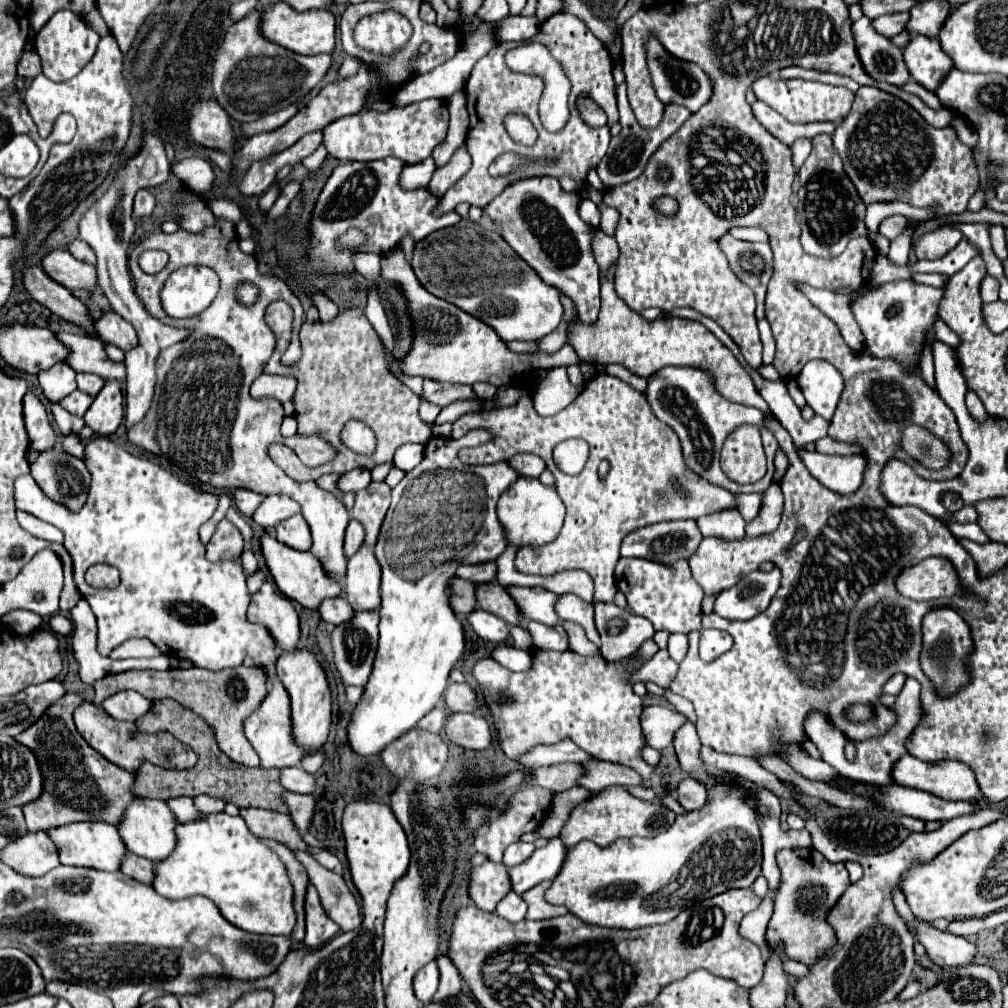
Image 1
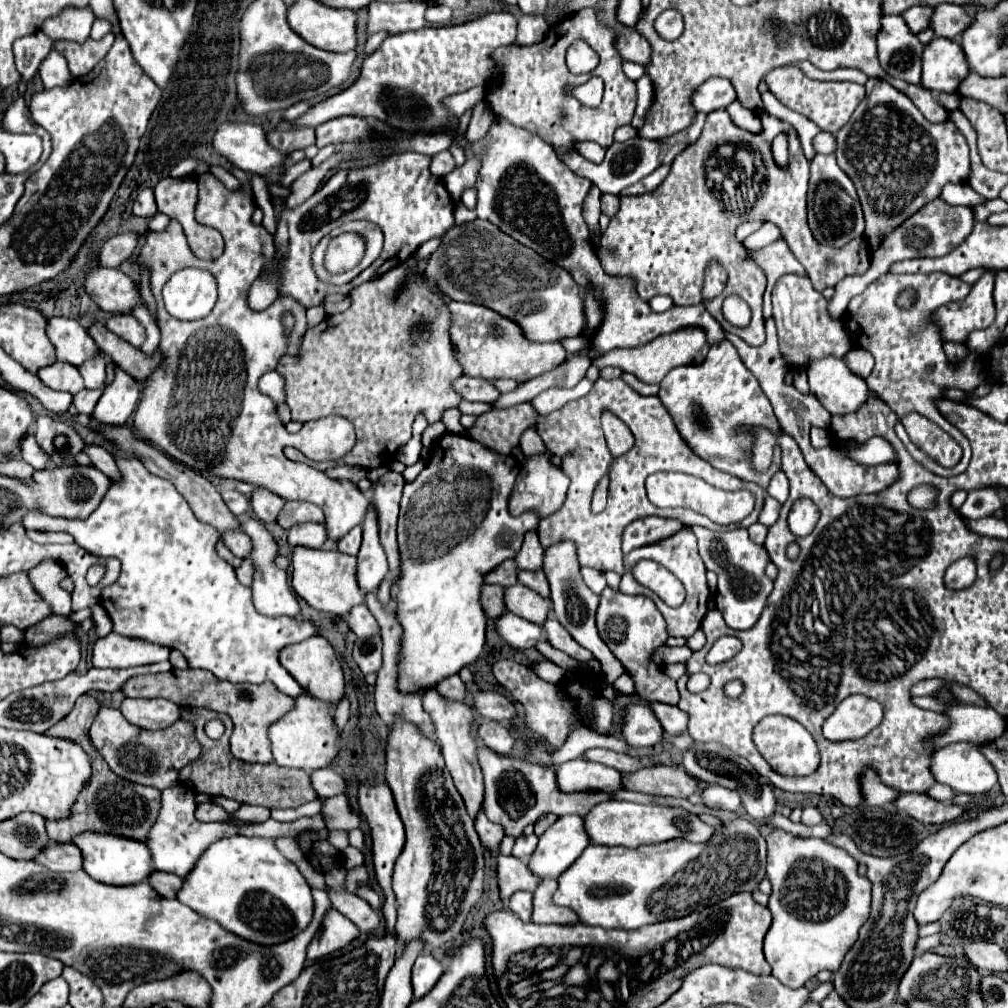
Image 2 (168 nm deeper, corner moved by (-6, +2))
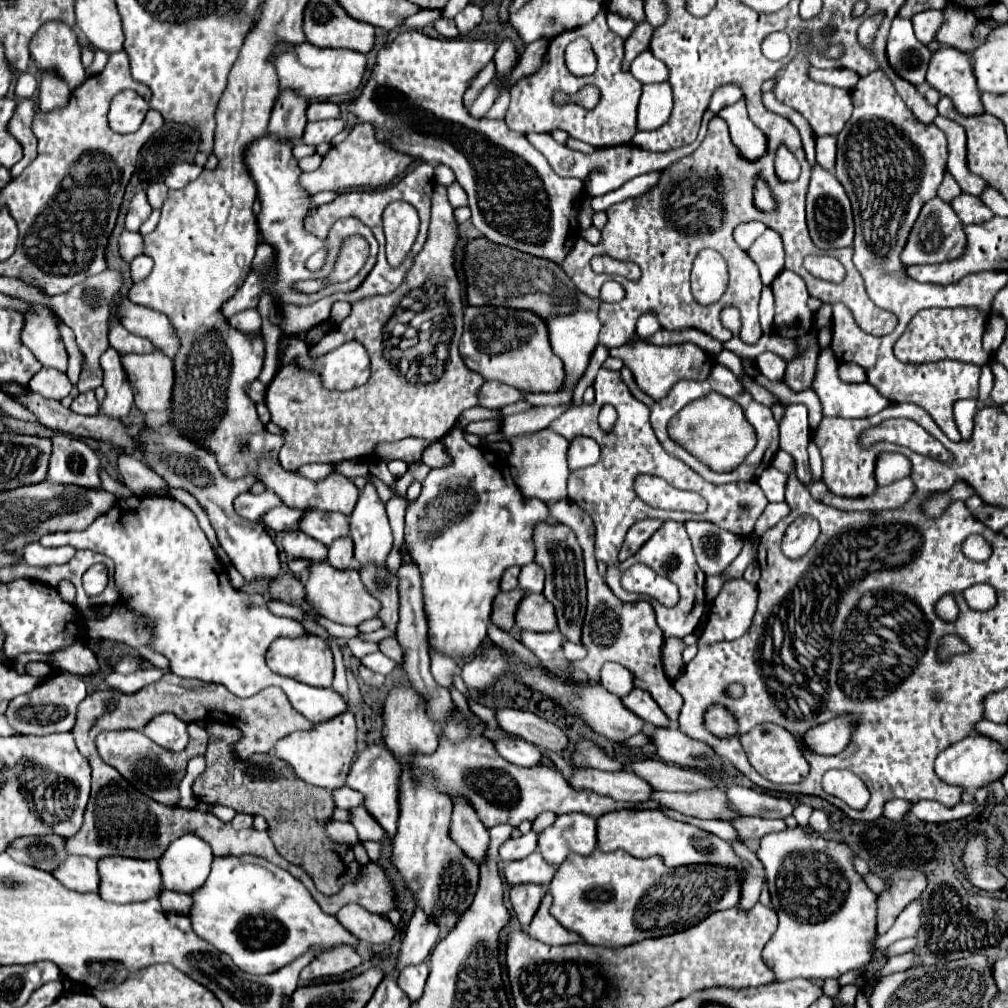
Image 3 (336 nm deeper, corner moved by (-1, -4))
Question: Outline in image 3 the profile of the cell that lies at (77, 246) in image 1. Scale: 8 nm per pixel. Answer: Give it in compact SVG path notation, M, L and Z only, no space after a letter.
M124 231L124 233L120 235L118 245L120 245L120 257L122 257L124 261L128 261L128 263L130 263L134 257L138 257L138 255L142 253L142 247L144 247L142 235L140 235L140 233L132 233L132 231Z

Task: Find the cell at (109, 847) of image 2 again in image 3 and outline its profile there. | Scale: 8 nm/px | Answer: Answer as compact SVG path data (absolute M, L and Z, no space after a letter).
M104 857L98 859L100 887L98 893L104 901L132 903L158 897L162 879L154 859L130 857Z

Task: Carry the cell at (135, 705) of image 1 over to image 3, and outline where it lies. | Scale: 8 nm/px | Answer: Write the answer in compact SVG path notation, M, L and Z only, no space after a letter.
M160 713L154 719L150 719L142 733L146 737L150 737L154 743L172 749L172 751L182 751L188 743L188 735L186 735L186 723L180 721L176 715L172 713Z

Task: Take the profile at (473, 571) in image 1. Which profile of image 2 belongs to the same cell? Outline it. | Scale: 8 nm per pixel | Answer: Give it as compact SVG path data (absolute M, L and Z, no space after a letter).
M507 559L503 561L495 571L485 575L487 583L497 583L501 587L511 587L517 583L517 565L515 559Z

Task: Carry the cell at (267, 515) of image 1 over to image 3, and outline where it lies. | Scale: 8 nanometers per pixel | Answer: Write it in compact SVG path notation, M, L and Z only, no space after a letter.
M306 511L298 521L298 529L326 545L330 545L338 537L350 535L348 519L342 513L328 511Z

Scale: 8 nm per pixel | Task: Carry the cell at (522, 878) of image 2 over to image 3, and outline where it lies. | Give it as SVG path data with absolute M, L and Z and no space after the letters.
M534 851L528 859L520 859L504 865L504 877L510 887L520 883L534 883L540 887L548 887L554 873L556 867L550 867L538 851Z

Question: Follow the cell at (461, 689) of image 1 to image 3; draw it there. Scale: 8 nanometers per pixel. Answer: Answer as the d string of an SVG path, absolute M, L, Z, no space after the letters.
M496 707L494 715L496 715L500 729L512 733L514 737L536 743L536 745L546 747L548 751L556 751L556 753L562 753L568 747L566 735L554 723L544 721L544 719L536 717L534 713L510 709L510 707Z

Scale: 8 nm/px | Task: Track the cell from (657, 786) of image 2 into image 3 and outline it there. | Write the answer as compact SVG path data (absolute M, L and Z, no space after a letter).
M714 787L714 789L690 791L690 793L680 793L680 791L652 791L652 793L650 793L650 801L658 803L658 805L662 805L662 807L680 811L680 813L684 813L684 815L700 817L700 819L722 819L722 821L728 821L728 819L732 819L732 817L738 817L738 815L734 815L732 811L728 811L724 789L718 789L718 787Z

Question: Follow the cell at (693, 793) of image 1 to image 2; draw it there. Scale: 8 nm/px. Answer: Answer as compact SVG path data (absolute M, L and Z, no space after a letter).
M707 785L707 787L703 789L701 797L705 799L705 805L707 805L707 807L729 809L729 811L739 811L739 809L743 809L739 793L735 793L733 789L721 787L721 785Z

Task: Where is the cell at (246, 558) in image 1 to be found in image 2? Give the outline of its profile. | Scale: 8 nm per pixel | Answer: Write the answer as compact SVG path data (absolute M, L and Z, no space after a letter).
M225 531L221 535L221 541L225 543L225 547L235 555L235 557L247 557L251 551L251 539L243 533L243 531Z

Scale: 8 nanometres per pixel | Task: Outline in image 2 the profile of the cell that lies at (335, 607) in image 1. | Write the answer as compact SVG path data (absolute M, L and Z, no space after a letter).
M365 605L353 607L351 613L347 615L347 623L351 627L351 631L357 637L373 637L373 635L381 635L381 629L375 621L375 617L371 615L371 611Z

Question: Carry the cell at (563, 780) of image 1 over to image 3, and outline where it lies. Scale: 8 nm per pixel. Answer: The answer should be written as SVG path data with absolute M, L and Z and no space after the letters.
M576 769L568 783L576 791L592 791L598 795L608 795L614 801L646 803L652 787L638 779L632 771L600 771L600 769Z

